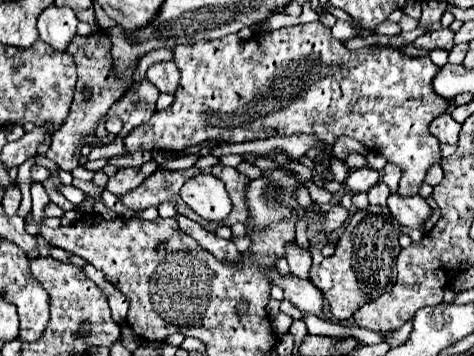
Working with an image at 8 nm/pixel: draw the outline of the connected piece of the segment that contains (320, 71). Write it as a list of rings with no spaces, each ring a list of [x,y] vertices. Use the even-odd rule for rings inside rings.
[[[309,22],[269,34],[253,34],[247,42],[241,42],[237,34],[229,34],[219,40],[197,42],[195,46],[177,46],[173,62],[181,72],[175,102],[165,110],[157,110],[149,124],[141,124],[141,128],[133,128],[133,132],[125,136],[123,142],[127,152],[179,152],[213,138],[229,142],[233,128],[225,126],[225,120],[233,114],[241,114],[243,142],[269,136],[313,134],[331,148],[337,136],[359,140],[365,148],[385,154],[391,164],[401,168],[403,174],[397,188],[399,196],[417,196],[427,170],[433,164],[441,164],[441,144],[429,132],[429,124],[449,108],[449,102],[437,96],[431,88],[431,80],[439,66],[435,66],[429,56],[409,58],[391,46],[379,46],[377,50],[347,50],[331,36],[327,26],[321,22]]]

